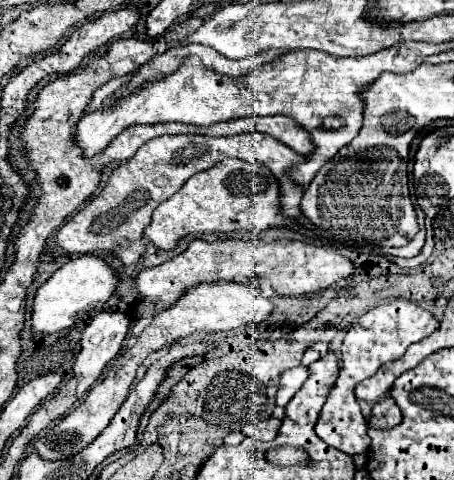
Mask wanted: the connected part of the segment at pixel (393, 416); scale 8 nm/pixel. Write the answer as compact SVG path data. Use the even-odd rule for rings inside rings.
M384 396L380 398L380 402L374 404L368 426L370 428L394 428L400 422L402 422L402 412L398 404L390 396Z

